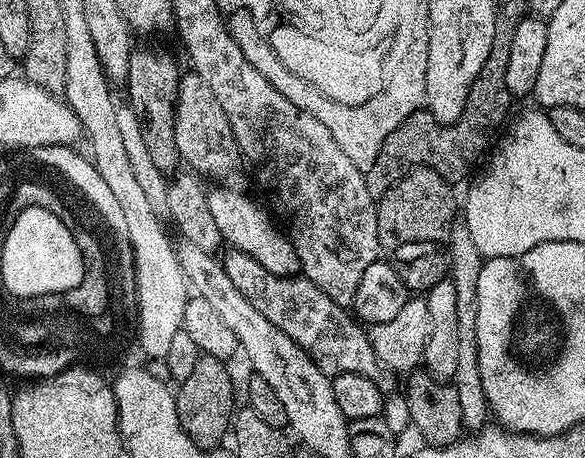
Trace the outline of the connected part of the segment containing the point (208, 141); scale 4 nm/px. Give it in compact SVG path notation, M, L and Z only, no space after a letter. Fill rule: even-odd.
M194 73L184 74L179 81L179 92L175 105L176 141L180 160L188 163L192 172L200 176L212 175L215 181L227 181L241 164L241 152L235 144L235 134L221 109L221 101L201 77ZM203 174L203 175L202 175ZM223 178L223 179L219 179Z

